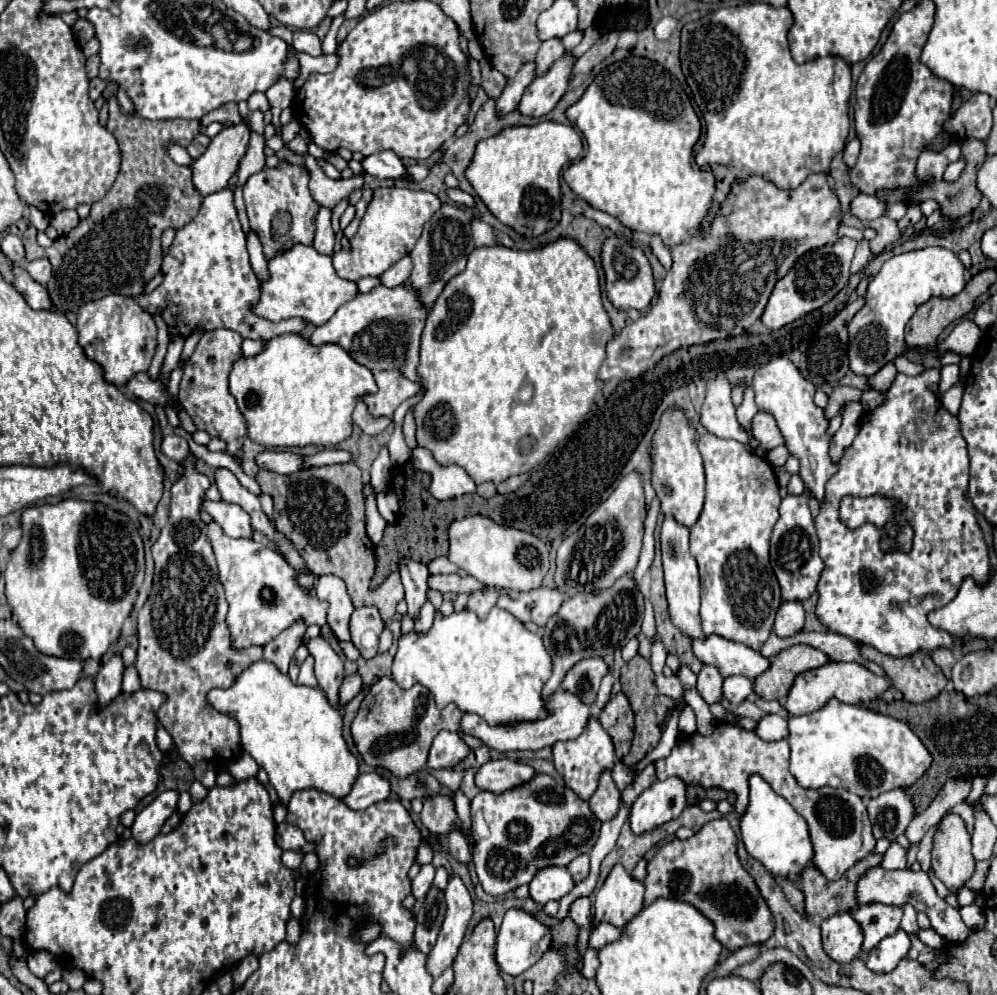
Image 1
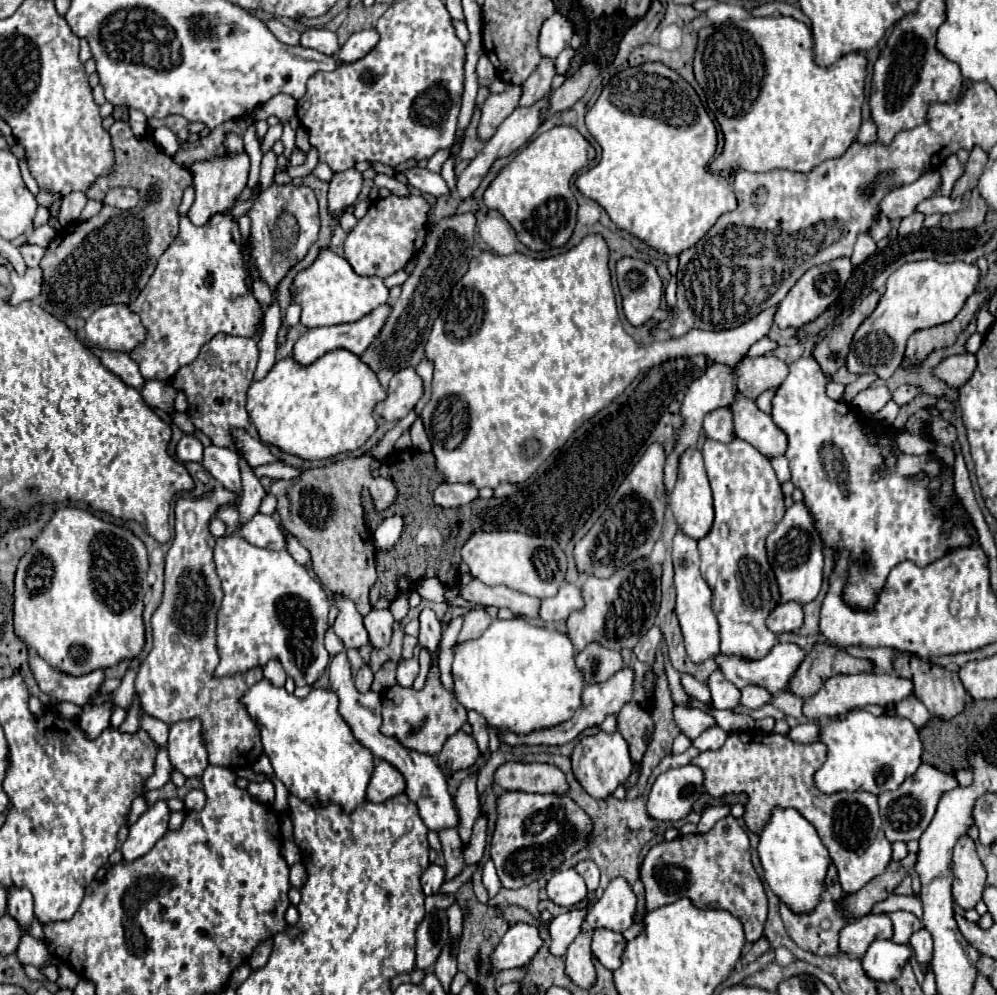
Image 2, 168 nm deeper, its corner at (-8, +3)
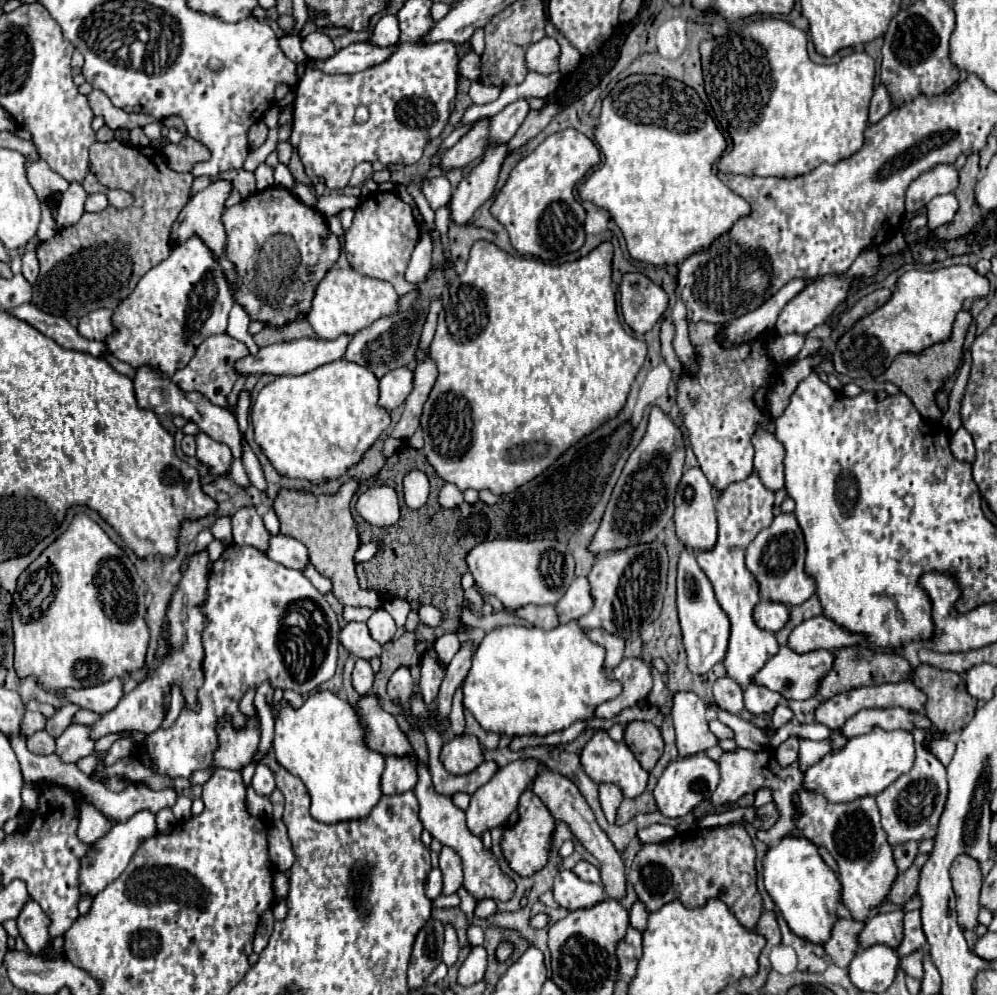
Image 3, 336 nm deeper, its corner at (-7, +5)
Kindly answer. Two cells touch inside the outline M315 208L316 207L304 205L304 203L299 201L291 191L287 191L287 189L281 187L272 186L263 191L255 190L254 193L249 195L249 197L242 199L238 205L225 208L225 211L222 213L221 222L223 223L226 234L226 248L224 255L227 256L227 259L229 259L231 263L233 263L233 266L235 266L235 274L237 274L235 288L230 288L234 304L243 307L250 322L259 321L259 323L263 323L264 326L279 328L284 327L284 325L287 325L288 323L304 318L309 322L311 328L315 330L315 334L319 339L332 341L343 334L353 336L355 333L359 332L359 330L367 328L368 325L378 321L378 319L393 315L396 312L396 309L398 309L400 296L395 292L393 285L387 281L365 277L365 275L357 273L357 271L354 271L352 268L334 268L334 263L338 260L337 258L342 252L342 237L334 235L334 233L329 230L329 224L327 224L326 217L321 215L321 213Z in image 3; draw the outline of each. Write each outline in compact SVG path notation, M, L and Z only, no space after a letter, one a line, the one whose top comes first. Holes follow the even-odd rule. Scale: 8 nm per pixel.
M272 186L263 191L255 190L234 207L225 208L221 222L225 228L224 255L235 266L237 283L230 288L234 304L241 305L250 322L259 321L264 326L279 328L288 323L307 318L312 307L316 286L334 269L334 263L342 252L342 237L329 230L327 219L316 207L304 205L291 191Z
M352 268L331 269L316 286L312 307L306 321L319 339L332 341L341 335L353 336L380 318L389 317L398 309L400 296L391 283L365 277Z

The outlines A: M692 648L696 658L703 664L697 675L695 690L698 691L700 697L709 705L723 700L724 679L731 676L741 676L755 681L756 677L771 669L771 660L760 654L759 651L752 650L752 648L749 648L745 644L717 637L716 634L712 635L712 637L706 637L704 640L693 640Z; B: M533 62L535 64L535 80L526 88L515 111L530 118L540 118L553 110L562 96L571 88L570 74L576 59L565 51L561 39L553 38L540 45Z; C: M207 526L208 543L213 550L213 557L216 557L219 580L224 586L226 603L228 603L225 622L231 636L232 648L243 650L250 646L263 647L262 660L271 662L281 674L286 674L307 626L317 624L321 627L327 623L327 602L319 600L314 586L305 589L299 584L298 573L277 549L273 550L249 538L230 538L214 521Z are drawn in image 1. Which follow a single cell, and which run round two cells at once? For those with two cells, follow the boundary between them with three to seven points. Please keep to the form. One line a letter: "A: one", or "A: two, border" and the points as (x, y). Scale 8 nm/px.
A: two, border (703, 665), (712, 665), (725, 678)
B: two, border (565, 51), (542, 75), (535, 77)
C: two, border (306, 626), (298, 621), (284, 629), (263, 647)

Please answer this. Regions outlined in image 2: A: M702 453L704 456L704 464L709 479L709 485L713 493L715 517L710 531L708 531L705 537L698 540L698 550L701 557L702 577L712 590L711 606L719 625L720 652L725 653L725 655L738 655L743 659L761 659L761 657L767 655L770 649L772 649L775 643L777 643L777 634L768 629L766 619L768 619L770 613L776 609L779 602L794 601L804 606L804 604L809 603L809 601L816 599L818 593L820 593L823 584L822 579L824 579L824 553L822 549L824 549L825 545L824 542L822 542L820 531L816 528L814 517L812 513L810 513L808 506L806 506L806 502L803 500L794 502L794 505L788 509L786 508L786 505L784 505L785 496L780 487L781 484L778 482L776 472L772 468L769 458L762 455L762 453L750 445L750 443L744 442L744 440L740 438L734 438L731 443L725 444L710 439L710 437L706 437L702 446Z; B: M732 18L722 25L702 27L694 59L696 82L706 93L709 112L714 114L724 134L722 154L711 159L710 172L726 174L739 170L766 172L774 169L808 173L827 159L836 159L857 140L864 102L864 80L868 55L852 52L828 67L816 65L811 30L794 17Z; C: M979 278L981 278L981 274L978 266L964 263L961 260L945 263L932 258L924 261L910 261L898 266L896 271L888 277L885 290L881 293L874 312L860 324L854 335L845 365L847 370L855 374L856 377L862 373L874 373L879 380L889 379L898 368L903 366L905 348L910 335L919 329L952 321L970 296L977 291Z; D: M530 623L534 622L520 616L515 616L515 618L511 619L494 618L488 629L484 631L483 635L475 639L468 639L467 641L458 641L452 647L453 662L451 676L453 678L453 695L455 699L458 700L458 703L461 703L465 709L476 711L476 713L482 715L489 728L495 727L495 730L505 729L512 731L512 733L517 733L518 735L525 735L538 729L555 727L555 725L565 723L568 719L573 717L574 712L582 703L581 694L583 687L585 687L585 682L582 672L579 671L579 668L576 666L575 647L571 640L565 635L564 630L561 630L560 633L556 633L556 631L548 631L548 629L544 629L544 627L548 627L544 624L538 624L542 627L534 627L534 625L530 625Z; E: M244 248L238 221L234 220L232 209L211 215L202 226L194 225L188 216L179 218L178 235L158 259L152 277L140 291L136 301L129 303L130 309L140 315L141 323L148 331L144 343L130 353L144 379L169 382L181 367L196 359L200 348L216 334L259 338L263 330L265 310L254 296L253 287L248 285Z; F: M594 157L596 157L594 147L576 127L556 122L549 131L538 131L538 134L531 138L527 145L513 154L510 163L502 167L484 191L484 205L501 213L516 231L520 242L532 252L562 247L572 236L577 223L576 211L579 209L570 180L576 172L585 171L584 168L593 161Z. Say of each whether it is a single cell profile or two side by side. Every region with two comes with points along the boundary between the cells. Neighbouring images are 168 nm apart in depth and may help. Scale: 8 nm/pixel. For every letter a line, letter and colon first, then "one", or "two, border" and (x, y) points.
A: two, border (787, 509), (776, 526), (765, 538), (767, 561), (773, 570), (781, 601)
B: one
C: one
D: one
E: one
F: one

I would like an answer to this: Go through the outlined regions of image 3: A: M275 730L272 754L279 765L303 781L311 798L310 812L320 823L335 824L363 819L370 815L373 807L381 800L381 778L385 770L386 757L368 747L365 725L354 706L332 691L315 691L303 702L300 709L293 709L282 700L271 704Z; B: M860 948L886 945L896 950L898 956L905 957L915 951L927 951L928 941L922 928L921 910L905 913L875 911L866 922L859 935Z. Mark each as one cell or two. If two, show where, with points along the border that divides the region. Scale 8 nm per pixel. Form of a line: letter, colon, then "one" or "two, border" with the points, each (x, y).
A: one
B: two, border (904, 912), (903, 936), (896, 949)

